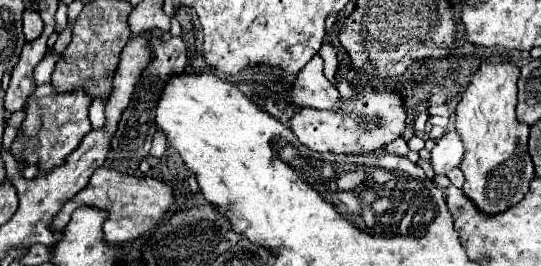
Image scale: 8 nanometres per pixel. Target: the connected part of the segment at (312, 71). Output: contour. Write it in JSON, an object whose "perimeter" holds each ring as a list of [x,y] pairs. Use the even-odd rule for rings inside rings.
{"perimeter":[[[313,56],[307,66],[299,72],[297,84],[289,98],[299,106],[319,108],[319,110],[339,110],[341,94],[323,74],[321,56]]]}

